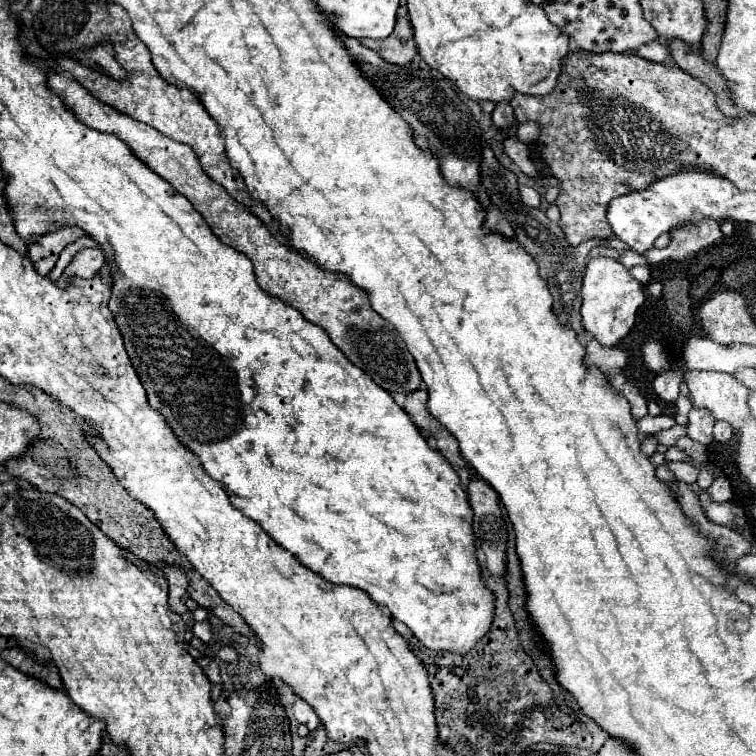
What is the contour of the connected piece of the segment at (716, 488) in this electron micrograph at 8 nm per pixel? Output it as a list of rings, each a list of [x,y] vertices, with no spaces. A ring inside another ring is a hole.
[[[717,477],[713,481],[713,485],[707,489],[707,493],[711,495],[713,501],[717,503],[723,503],[723,501],[729,501],[733,497],[733,489],[731,489],[731,483],[727,477]]]

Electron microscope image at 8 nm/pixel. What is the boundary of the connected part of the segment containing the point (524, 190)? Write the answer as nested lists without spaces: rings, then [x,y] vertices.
[[[519,185],[519,195],[521,195],[521,203],[529,205],[529,207],[539,208],[541,204],[540,195],[533,187]]]

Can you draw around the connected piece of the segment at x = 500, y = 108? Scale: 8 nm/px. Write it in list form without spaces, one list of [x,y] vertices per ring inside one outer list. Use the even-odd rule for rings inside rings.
[[[509,101],[497,103],[497,107],[493,109],[491,117],[493,117],[493,123],[495,123],[499,129],[507,129],[507,127],[511,127],[511,125],[515,123],[515,119],[513,119],[513,109],[511,109]]]

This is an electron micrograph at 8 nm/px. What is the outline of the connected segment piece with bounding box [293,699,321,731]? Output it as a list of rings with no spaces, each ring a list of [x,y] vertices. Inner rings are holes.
[[[297,699],[297,701],[295,701],[293,711],[295,711],[295,719],[297,719],[299,723],[307,725],[307,727],[309,727],[309,731],[315,731],[315,729],[321,725],[319,717],[315,715],[315,711],[313,711],[309,705],[305,705],[305,701],[303,701],[303,699]]]

